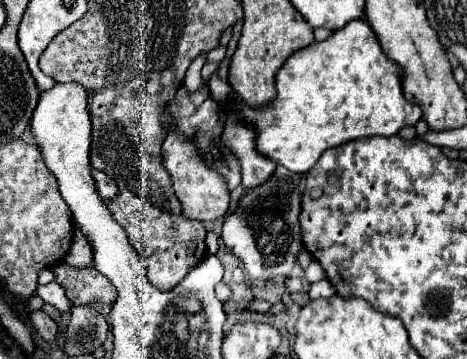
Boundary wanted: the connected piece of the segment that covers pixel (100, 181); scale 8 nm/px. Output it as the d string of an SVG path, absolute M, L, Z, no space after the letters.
M91 168L91 172L93 172L93 180L95 180L95 188L97 188L99 196L101 196L103 200L111 200L113 194L117 192L115 182L109 180L103 172L99 172L99 170L95 170L95 168Z

